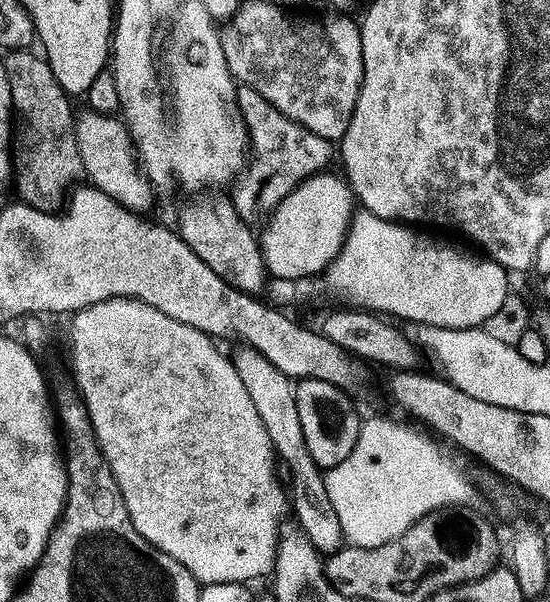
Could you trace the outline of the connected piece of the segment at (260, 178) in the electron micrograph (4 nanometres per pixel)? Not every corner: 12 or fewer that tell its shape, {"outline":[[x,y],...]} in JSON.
{"outline":[[238,85],[249,155],[235,212],[264,224],[328,167],[330,139]]}

